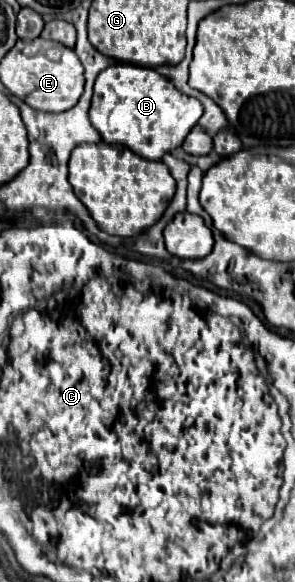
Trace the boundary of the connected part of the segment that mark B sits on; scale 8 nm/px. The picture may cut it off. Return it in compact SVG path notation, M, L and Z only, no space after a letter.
M115 63L115 65L109 65L107 69L103 69L103 73L99 73L99 77L95 79L93 101L91 101L91 109L89 109L91 125L101 133L105 143L125 145L131 151L135 151L141 157L151 159L151 161L159 161L165 153L179 147L183 143L185 135L199 121L201 115L203 115L203 105L199 99L179 91L167 77L159 75L155 69L139 67L139 65L131 65L131 63Z

